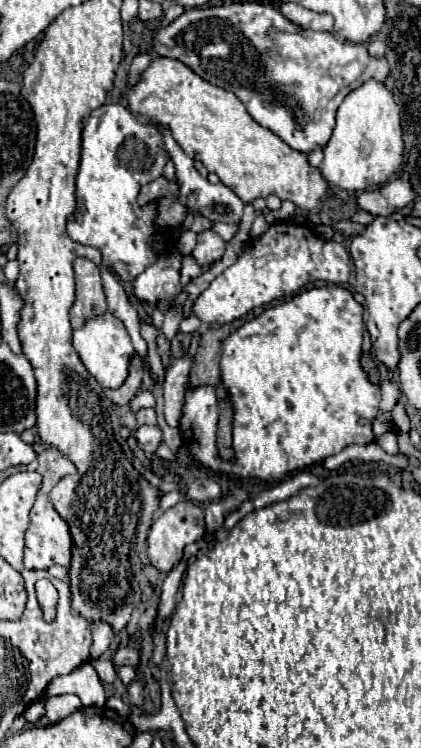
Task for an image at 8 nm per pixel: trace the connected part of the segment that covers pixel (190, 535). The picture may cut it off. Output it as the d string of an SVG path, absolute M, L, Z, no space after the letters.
M181 501L175 507L171 507L169 511L161 513L155 523L151 525L151 533L149 533L149 549L147 549L147 557L151 561L153 567L157 567L159 571L169 573L177 561L183 555L185 545L197 541L199 537L203 537L205 531L205 523L203 523L203 509L191 501Z

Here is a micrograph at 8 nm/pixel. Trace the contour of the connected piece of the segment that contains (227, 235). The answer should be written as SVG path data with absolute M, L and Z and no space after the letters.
M237 223L237 225L215 225L213 231L219 233L225 243L229 243L229 241L237 235L237 231L239 231L239 223Z

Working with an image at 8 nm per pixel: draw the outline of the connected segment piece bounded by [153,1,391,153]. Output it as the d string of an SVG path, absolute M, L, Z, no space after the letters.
M257 1L247 3L229 3L207 9L191 9L177 17L163 29L157 29L153 35L153 49L161 57L173 57L183 61L205 81L223 87L225 91L235 93L249 115L265 129L281 137L291 149L299 153L309 153L315 147L325 147L335 127L336 112L343 99L365 81L375 79L385 83L391 69L385 57L373 57L367 51L365 43L341 41L333 33L321 31L283 31L285 17L277 7L263 5Z

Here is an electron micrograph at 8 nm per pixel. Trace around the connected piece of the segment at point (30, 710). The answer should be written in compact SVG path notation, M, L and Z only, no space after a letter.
M33 701L33 703L25 709L25 713L23 713L23 717L27 719L27 725L35 725L43 715L45 715L45 705L43 705L41 701Z

